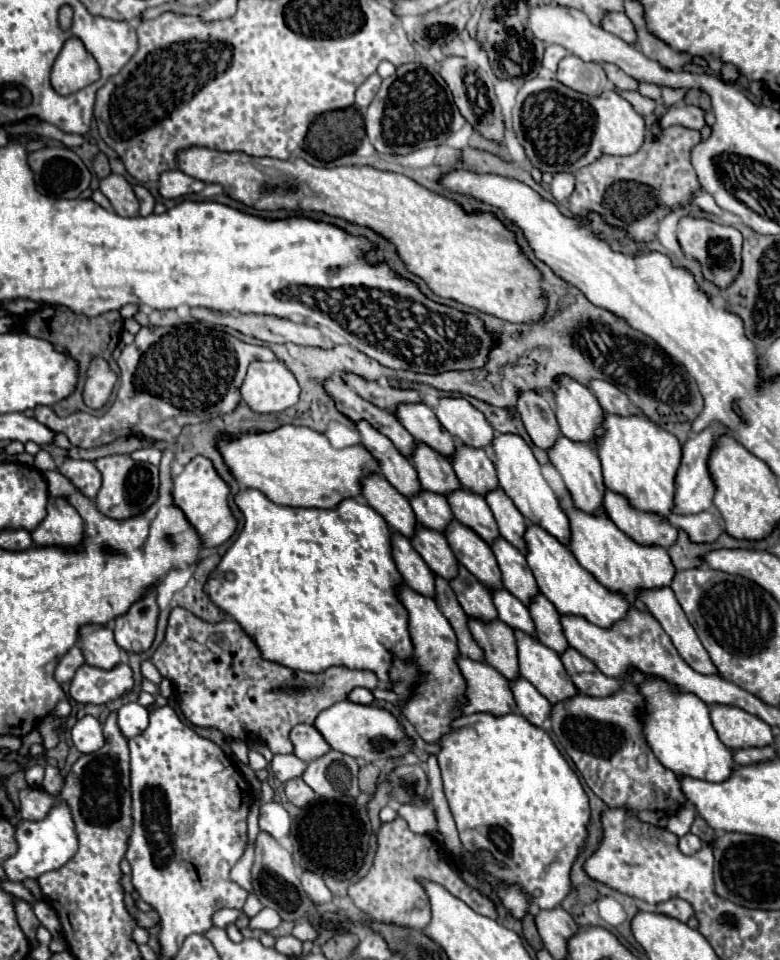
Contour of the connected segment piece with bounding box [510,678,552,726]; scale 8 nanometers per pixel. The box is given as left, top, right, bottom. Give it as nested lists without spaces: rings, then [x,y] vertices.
[[[518,678],[516,682],[510,684],[516,704],[518,704],[518,712],[532,722],[534,726],[542,726],[544,720],[550,718],[552,712],[552,704],[524,678]]]

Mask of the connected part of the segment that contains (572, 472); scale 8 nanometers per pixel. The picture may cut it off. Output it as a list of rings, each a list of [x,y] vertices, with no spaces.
[[[560,436],[558,442],[554,444],[554,448],[548,450],[548,456],[550,456],[550,462],[554,464],[554,468],[560,472],[560,476],[574,500],[574,506],[592,516],[606,516],[606,508],[604,508],[606,486],[602,480],[602,468],[598,464],[598,454],[588,444],[578,444],[578,442],[572,442],[572,440],[566,440],[564,436]]]

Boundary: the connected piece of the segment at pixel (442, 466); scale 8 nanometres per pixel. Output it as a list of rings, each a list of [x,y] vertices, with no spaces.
[[[426,444],[416,446],[412,462],[418,470],[420,484],[424,490],[442,496],[450,496],[450,492],[460,490],[460,480],[452,470],[452,464]]]

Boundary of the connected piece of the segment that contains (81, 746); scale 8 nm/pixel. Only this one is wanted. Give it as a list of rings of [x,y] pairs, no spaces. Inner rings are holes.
[[[86,714],[84,718],[80,718],[74,728],[72,728],[72,742],[74,746],[82,752],[82,754],[90,754],[96,752],[102,744],[104,744],[104,736],[102,736],[102,726],[100,722]]]

